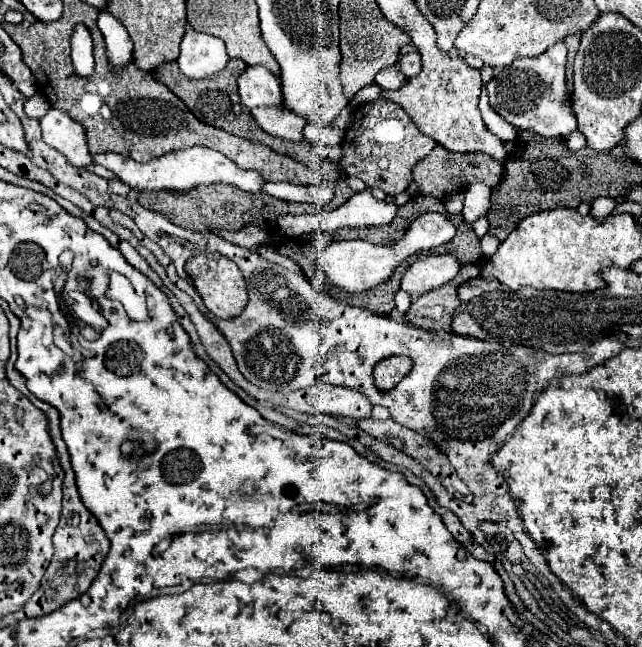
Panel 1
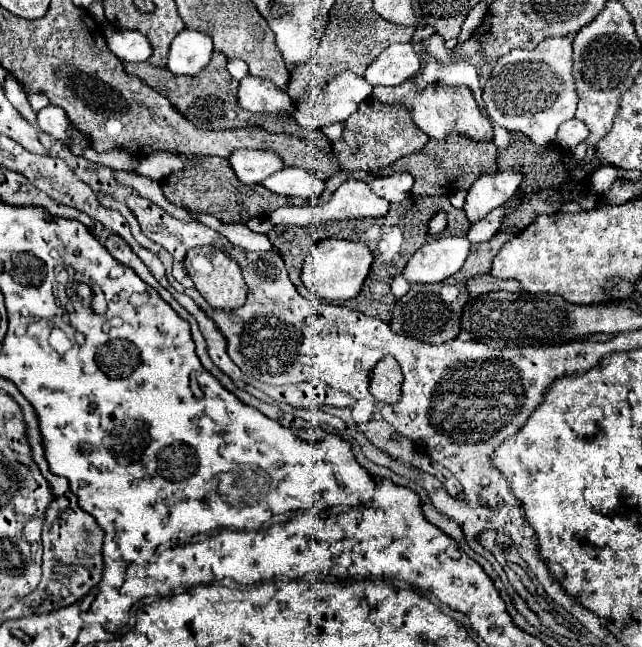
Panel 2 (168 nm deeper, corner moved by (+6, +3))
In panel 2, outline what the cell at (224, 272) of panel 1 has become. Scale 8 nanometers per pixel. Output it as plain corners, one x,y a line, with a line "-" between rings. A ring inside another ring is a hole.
192,248
186,254
184,266
188,270
188,276
192,278
196,290
204,296
204,300
216,308
216,310
236,310
246,302
248,288
242,278
240,266
220,248

